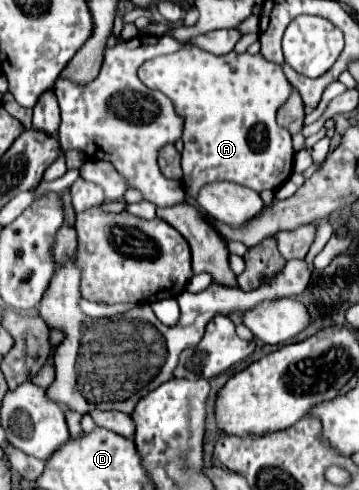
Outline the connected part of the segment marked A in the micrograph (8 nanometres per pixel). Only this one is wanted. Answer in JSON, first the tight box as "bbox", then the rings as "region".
{"bbox":[138,46,292,196],"region":[[[184,46],[180,52],[170,56],[158,56],[144,62],[138,70],[138,78],[152,90],[164,92],[172,102],[176,112],[184,118],[184,150],[182,150],[182,180],[188,180],[184,186],[188,196],[196,196],[202,186],[212,182],[234,182],[248,186],[256,192],[278,190],[292,174],[292,138],[290,132],[276,124],[276,110],[290,96],[290,82],[286,80],[282,66],[252,56],[248,52],[226,56],[212,56],[192,46]]]}

